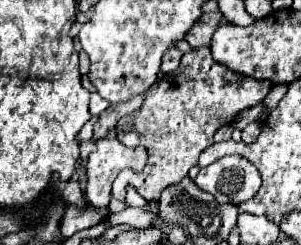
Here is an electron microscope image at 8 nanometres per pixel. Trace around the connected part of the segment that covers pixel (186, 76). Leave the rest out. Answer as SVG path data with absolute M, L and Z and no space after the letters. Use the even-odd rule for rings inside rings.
M209 47L185 53L177 71L163 75L147 91L141 109L121 117L117 123L117 139L123 145L143 145L149 153L149 161L143 171L121 171L113 182L113 197L124 201L127 185L133 185L143 199L159 201L163 189L179 185L189 169L197 165L199 153L213 145L215 131L223 125L231 125L241 111L261 103L272 87L269 81L244 77L217 63Z

